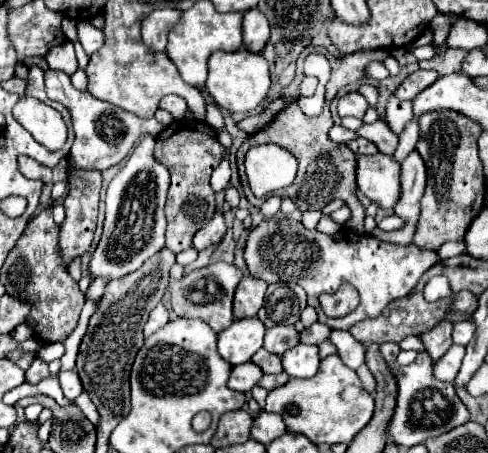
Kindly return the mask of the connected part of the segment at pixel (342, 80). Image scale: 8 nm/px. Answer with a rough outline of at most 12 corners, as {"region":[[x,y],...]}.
{"region":[[388,48],[358,50],[344,60],[324,54],[332,74],[326,84],[326,104],[348,82],[364,82],[370,62],[382,62]]}

